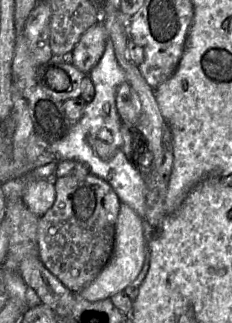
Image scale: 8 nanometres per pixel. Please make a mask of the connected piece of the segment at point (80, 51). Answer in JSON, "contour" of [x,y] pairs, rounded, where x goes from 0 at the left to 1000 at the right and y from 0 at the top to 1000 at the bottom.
{"contour":[[[431,71],[409,74],[349,111],[306,158],[302,195],[379,232],[448,164],[461,127],[448,80]]]}

